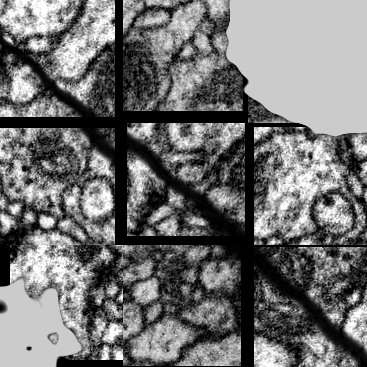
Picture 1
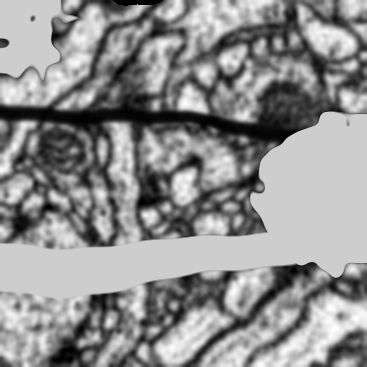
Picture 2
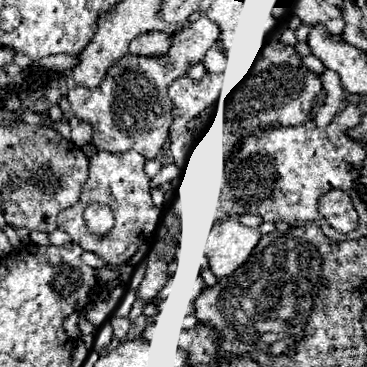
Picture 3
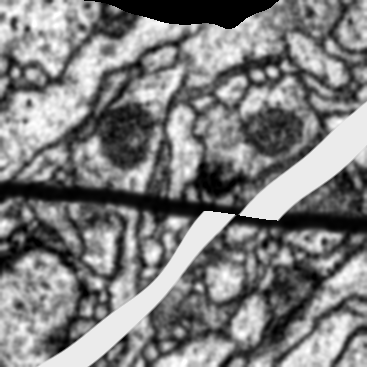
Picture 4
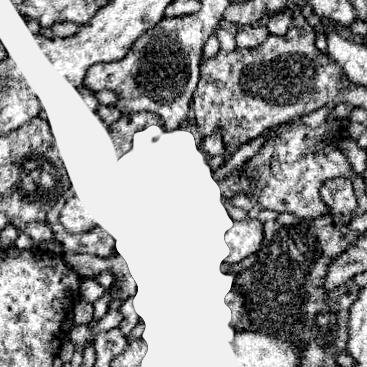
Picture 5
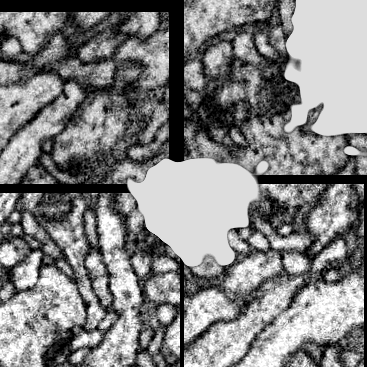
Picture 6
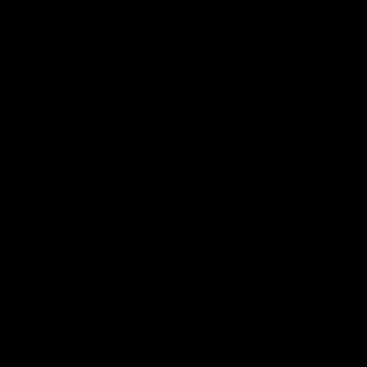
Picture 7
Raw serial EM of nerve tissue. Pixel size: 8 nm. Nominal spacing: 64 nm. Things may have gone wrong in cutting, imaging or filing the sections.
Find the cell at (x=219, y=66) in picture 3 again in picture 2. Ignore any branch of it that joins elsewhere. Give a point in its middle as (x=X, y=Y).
(x=205, y=74)

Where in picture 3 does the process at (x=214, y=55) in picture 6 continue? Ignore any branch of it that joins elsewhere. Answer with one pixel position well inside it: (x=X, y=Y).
(x=229, y=11)

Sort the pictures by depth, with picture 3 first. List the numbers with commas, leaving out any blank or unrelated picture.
3, 1, 5, 4, 2, 6

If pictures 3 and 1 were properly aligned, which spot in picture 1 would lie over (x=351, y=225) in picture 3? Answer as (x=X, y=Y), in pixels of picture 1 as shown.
(x=347, y=228)

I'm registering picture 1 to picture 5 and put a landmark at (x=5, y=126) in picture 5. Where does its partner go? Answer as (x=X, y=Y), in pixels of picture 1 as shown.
(x=14, y=104)

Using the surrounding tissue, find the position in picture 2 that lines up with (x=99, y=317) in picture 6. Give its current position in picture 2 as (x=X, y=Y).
(x=105, y=312)

